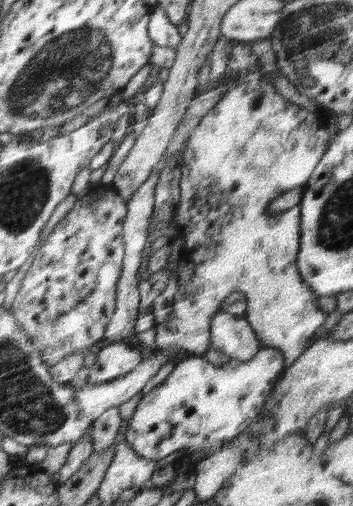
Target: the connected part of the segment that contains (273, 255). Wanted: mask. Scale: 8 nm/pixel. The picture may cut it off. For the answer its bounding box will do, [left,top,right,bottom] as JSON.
[157,42,328,367]

